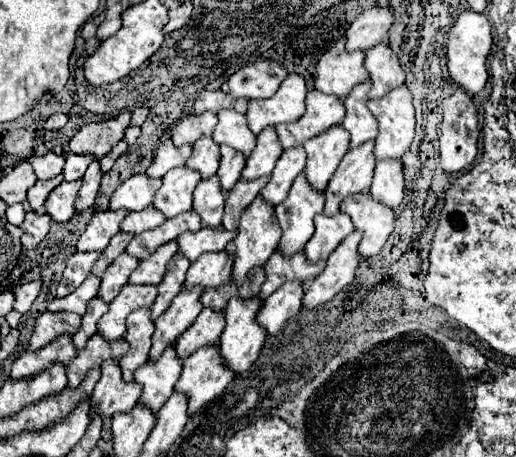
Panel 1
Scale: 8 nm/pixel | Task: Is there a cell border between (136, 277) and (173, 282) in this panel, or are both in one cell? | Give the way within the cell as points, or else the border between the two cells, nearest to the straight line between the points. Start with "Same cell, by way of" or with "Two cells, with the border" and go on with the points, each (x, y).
Two cells, with the border (158, 285), (163, 281), (164, 275), (166, 274), (166, 269), (168, 268), (169, 260), (172, 260), (172, 257), (178, 251)

